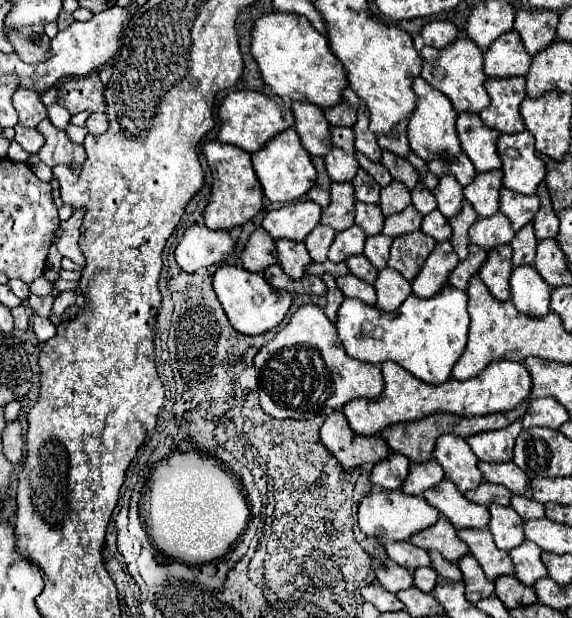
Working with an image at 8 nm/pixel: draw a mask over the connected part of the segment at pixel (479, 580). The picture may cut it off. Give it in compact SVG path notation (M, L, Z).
M466 554L464 558L460 558L458 566L460 566L462 574L464 574L466 598L470 602L478 602L478 600L482 600L482 598L486 598L486 596L490 596L494 592L494 582L490 582L484 576L484 572L482 572L478 560L474 560L474 556Z

